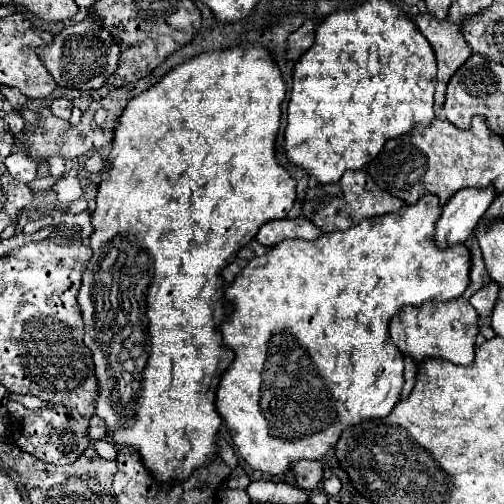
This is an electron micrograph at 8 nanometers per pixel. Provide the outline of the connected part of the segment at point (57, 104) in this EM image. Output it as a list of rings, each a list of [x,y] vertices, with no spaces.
[[[54,99],[52,101],[52,105],[50,105],[50,111],[56,115],[56,117],[60,117],[60,119],[70,119],[70,111],[72,111],[72,103],[68,101],[68,99]]]

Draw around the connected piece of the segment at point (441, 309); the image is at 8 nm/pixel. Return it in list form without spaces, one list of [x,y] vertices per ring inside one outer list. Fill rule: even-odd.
[[[468,299],[426,301],[420,307],[406,305],[390,319],[390,335],[394,345],[404,353],[422,361],[426,357],[440,357],[454,365],[470,365],[474,359],[474,341],[478,335],[478,313]]]

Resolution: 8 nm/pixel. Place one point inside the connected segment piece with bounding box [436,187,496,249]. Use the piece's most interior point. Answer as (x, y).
(461, 214)

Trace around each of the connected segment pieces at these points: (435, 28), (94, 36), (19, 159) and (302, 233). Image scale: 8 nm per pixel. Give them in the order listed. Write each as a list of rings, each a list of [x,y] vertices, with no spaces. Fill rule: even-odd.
[[[424,11],[416,15],[416,25],[420,33],[430,41],[436,53],[438,81],[436,81],[436,93],[434,93],[434,99],[436,99],[434,107],[440,111],[444,105],[444,93],[446,93],[448,79],[472,55],[472,49],[468,41],[464,39],[464,35],[460,33],[460,25],[450,23],[448,17],[438,21],[430,11]]]
[[[84,19],[80,23],[64,27],[58,35],[54,35],[54,41],[50,45],[36,47],[36,53],[58,87],[90,91],[102,87],[106,79],[116,71],[120,47],[110,37],[110,33],[106,33],[94,19]]]
[[[12,153],[6,157],[6,167],[8,167],[8,173],[22,181],[22,183],[30,183],[36,179],[36,163],[26,155],[26,153]]]
[[[304,217],[276,219],[276,221],[268,221],[260,227],[256,241],[260,245],[274,247],[284,239],[308,239],[306,237],[308,229],[316,229],[316,227],[312,227],[312,223],[308,223],[308,219],[304,219]]]

